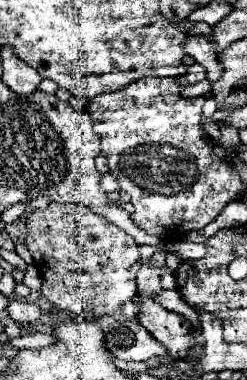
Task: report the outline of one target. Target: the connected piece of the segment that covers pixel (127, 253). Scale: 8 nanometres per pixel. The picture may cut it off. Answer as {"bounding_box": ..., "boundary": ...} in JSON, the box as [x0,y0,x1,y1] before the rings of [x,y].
{"bounding_box":[24,204,140,318],"boundary":[[[50,204],[44,210],[34,210],[26,216],[26,238],[24,244],[34,258],[42,278],[41,291],[43,295],[56,304],[58,308],[82,314],[90,312],[100,318],[112,314],[124,302],[136,296],[136,274],[130,272],[130,266],[140,260],[138,244],[124,234],[120,228],[110,224],[104,216],[94,214],[86,206],[74,204]]]}

